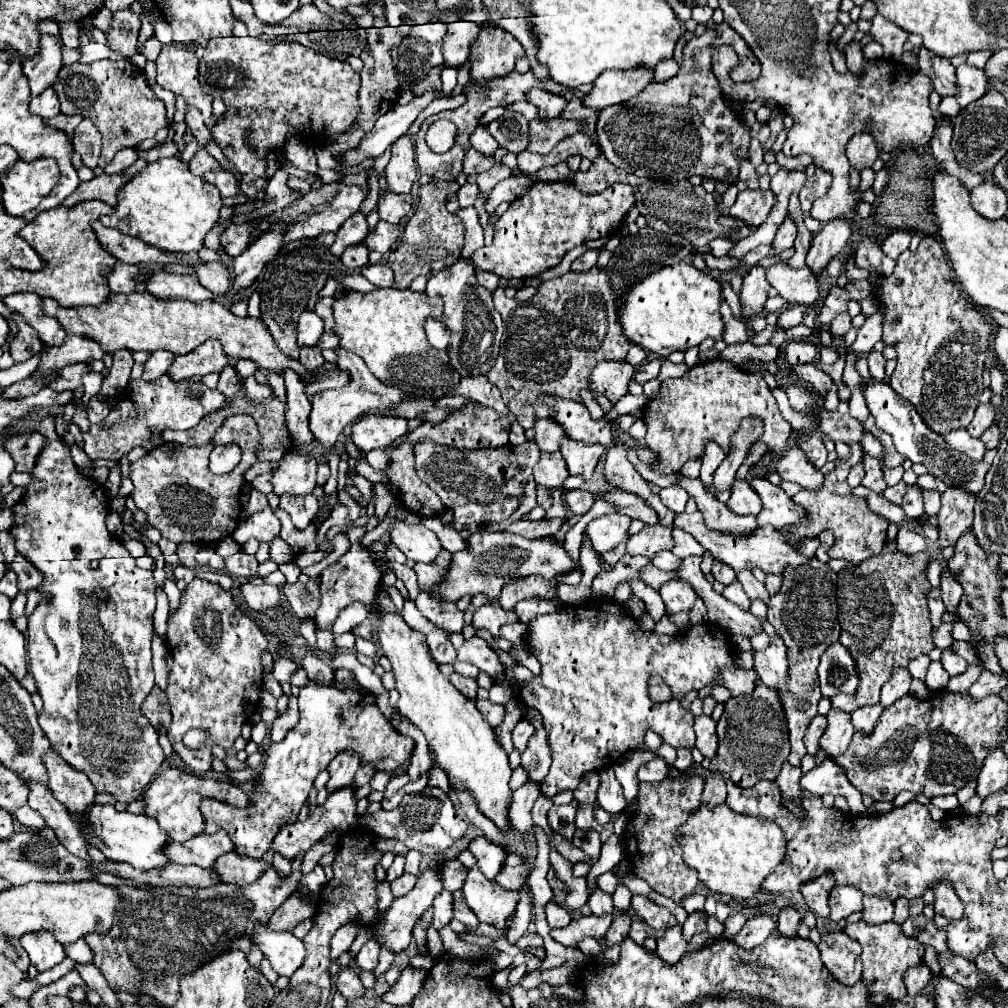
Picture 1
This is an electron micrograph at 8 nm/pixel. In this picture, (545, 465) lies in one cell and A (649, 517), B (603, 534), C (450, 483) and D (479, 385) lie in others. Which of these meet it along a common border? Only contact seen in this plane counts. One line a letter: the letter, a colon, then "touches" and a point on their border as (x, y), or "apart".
A: apart
B: apart
C: touches (534, 467)
D: apart

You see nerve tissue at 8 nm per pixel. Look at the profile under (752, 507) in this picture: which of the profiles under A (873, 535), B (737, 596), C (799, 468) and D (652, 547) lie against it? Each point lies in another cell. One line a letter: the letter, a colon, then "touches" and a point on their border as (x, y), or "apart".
A: apart
B: apart
C: apart
D: apart

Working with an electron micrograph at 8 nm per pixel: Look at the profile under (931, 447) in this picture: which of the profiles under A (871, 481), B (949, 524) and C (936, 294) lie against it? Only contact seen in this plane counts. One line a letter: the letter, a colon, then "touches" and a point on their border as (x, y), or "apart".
A: apart
B: touches (962, 489)
C: touches (914, 408)

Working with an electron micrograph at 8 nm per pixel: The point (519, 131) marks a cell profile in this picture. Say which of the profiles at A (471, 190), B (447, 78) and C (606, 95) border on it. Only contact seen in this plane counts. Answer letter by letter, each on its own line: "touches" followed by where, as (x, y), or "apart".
A: apart
B: apart
C: apart

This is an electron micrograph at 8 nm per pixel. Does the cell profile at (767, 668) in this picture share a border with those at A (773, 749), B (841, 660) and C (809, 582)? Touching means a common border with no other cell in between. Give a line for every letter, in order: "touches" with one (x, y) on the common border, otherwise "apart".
A: touches (766, 685)
B: apart
C: touches (787, 661)

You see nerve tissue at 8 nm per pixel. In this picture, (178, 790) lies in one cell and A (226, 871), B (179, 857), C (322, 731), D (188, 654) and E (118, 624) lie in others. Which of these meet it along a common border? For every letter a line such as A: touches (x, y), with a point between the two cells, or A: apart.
A: apart
B: touches (188, 839)
C: touches (222, 802)
D: touches (197, 774)
E: touches (155, 775)

